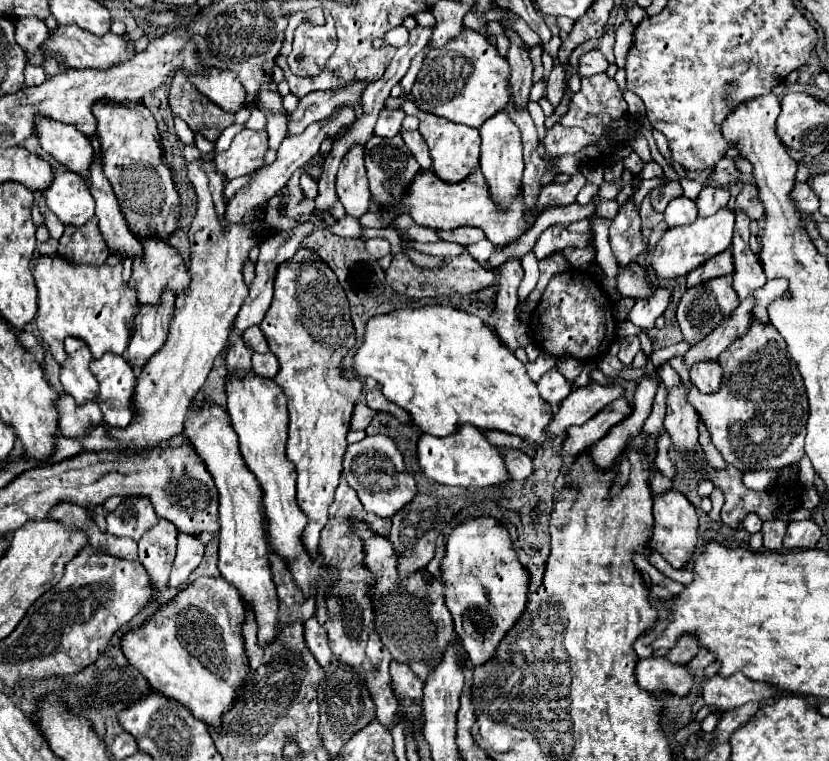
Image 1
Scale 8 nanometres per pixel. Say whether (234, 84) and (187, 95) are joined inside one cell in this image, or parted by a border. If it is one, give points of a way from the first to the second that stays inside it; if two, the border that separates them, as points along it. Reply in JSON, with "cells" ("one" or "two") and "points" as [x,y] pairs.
{"cells":"two","points":[[189,79],[189,82],[193,83],[200,93],[207,95],[208,99],[219,104],[226,111],[231,111],[235,114]]}

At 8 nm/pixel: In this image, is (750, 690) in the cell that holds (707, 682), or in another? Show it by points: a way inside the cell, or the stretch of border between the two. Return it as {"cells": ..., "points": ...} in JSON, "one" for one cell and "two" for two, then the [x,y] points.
{"cells":"one","points":[[729,689]]}

